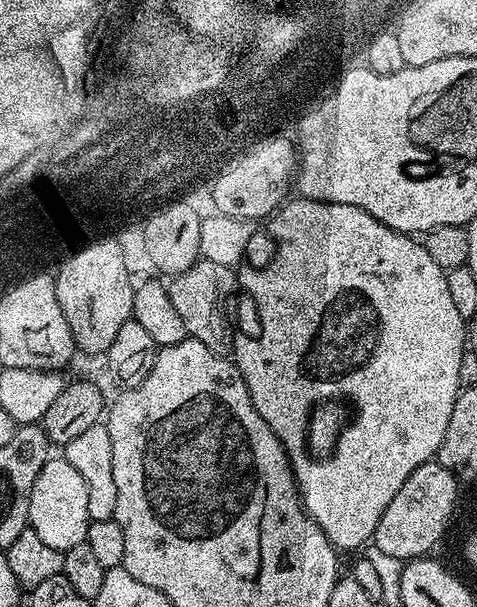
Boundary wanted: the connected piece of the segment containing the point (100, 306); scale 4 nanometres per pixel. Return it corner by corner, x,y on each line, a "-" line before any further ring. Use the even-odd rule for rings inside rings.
96,238
96,241
93,242
93,244
88,244
85,246
85,248
80,248
77,250
76,253
73,254
72,257
69,258
68,261
65,262
64,265
61,266
60,269
57,270
57,272
54,272
54,279
56,282
56,293
58,294
58,306
62,306
62,314
66,314
66,326
70,326
70,334
72,335
72,343
75,345
77,349
80,348
82,351
85,352
88,356
100,356
103,357
108,351
110,350
110,342
114,342
114,338
116,335
118,335
118,329
122,327
122,322
126,322
127,320
132,319
132,294
134,291
134,279
132,280
132,276
130,273
128,273
128,264
126,261
124,261
124,258
126,259
126,252
125,249
122,247
121,241
119,239
116,240
98,240
102,238

